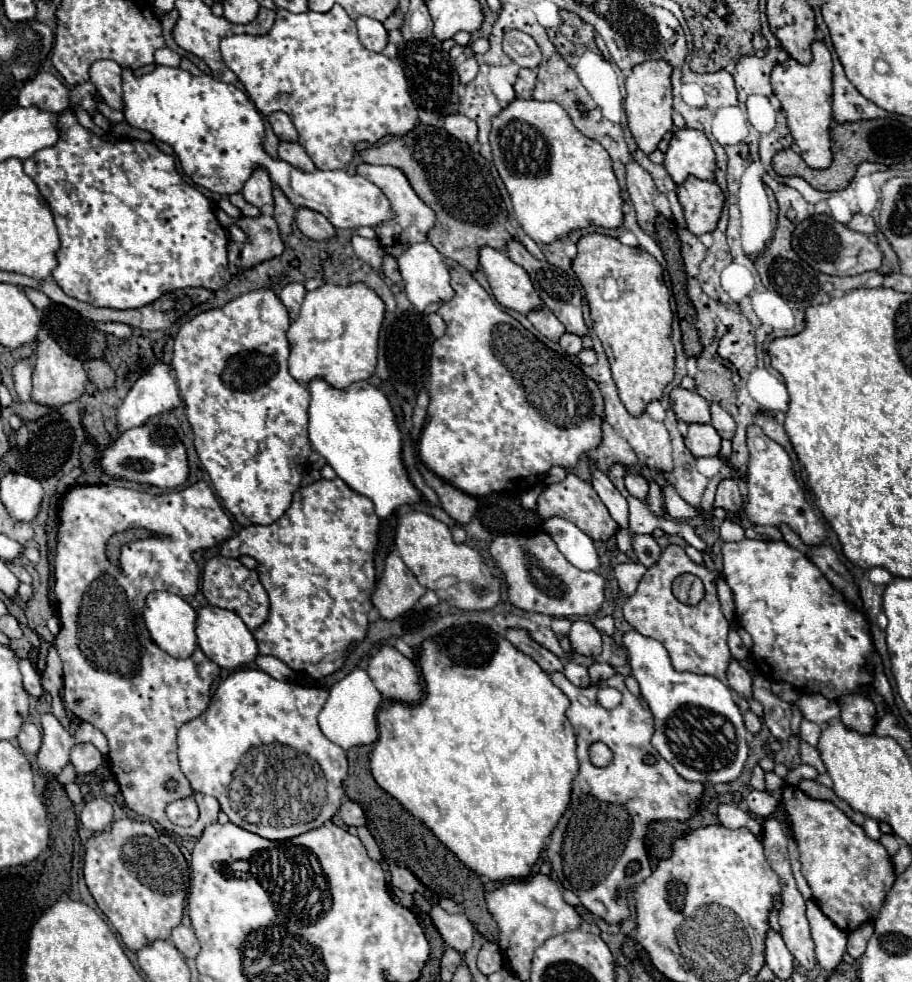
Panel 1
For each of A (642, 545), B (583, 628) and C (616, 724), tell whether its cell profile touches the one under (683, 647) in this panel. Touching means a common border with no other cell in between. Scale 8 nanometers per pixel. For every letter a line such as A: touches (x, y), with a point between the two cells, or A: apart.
A: touches (657, 560)
B: apart
C: apart

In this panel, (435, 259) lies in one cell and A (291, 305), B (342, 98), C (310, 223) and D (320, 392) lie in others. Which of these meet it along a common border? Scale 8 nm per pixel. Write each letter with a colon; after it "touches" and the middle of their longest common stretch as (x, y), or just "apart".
A: apart
B: apart
C: apart
D: apart

